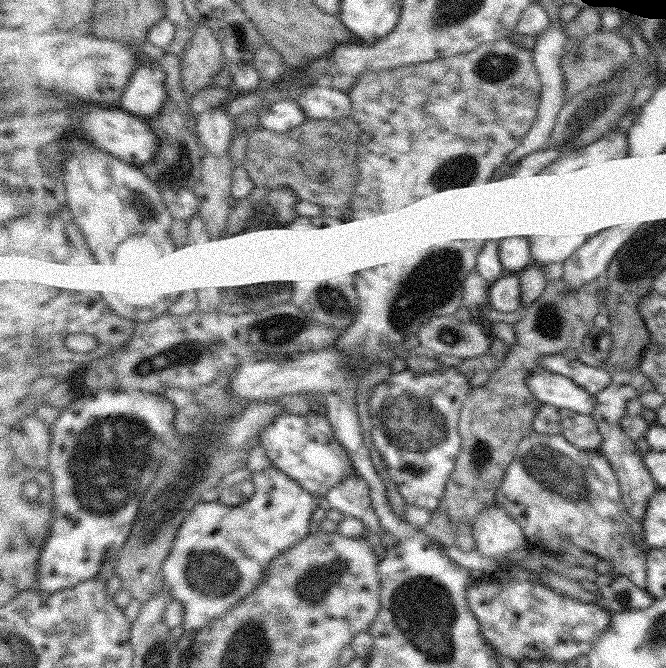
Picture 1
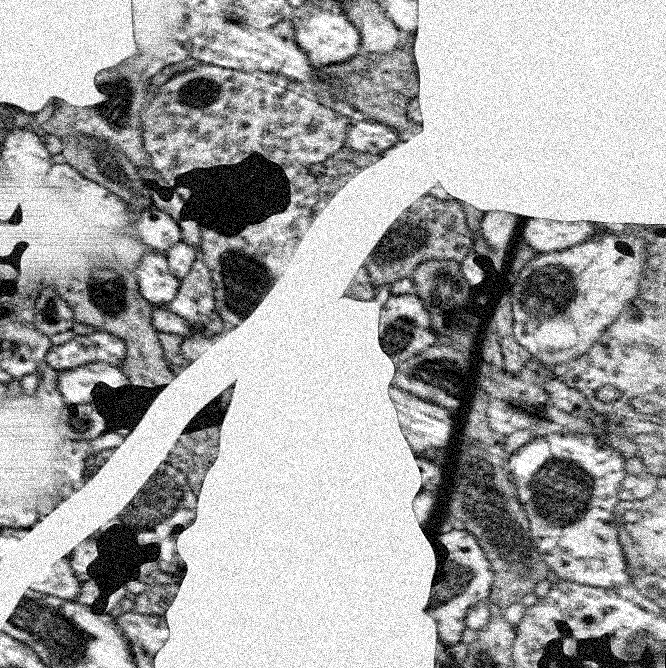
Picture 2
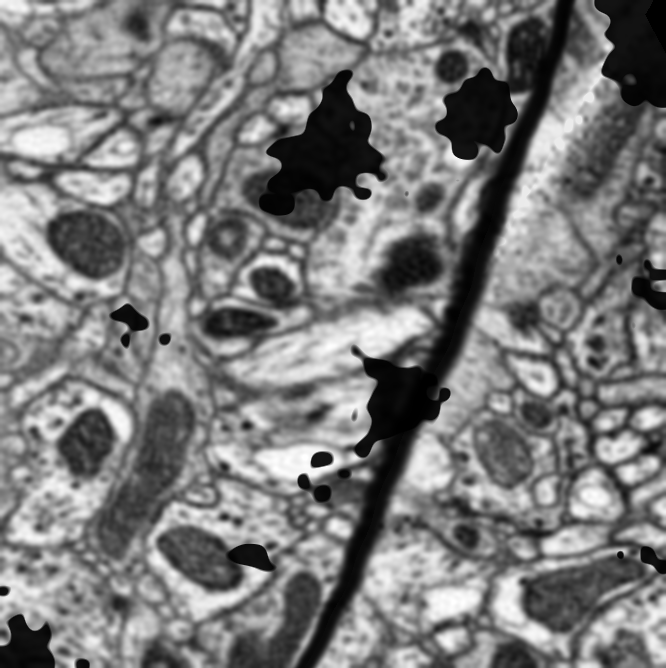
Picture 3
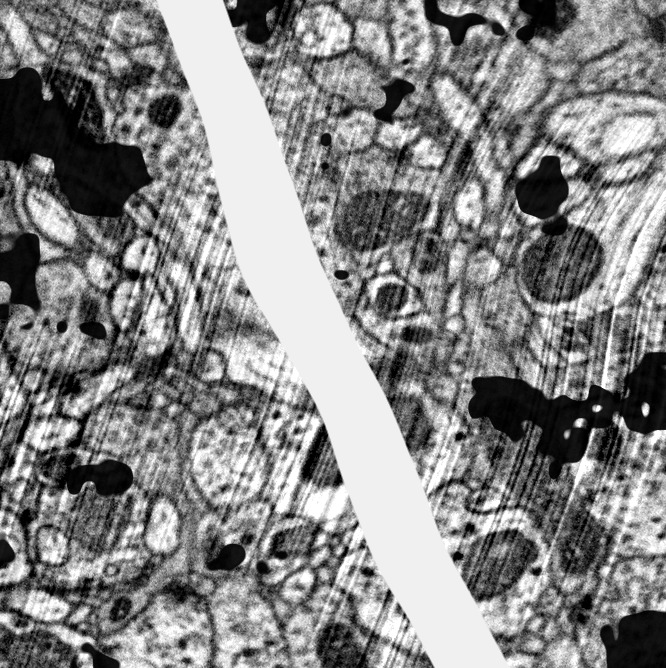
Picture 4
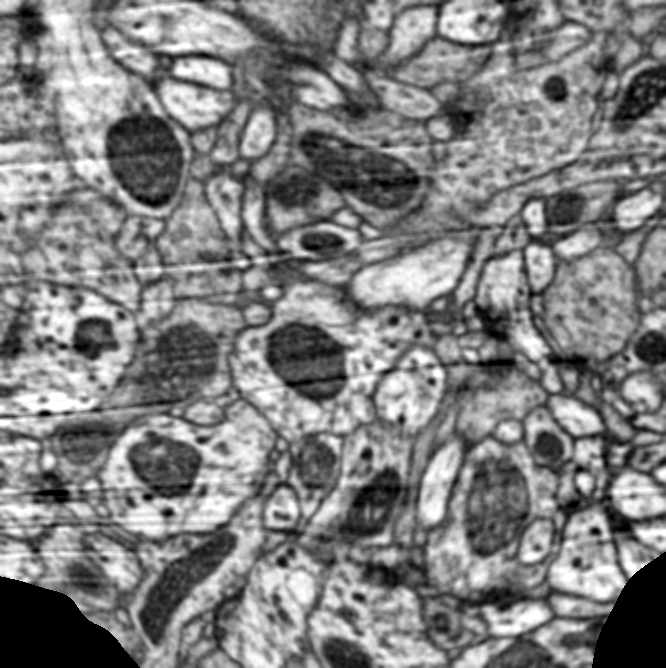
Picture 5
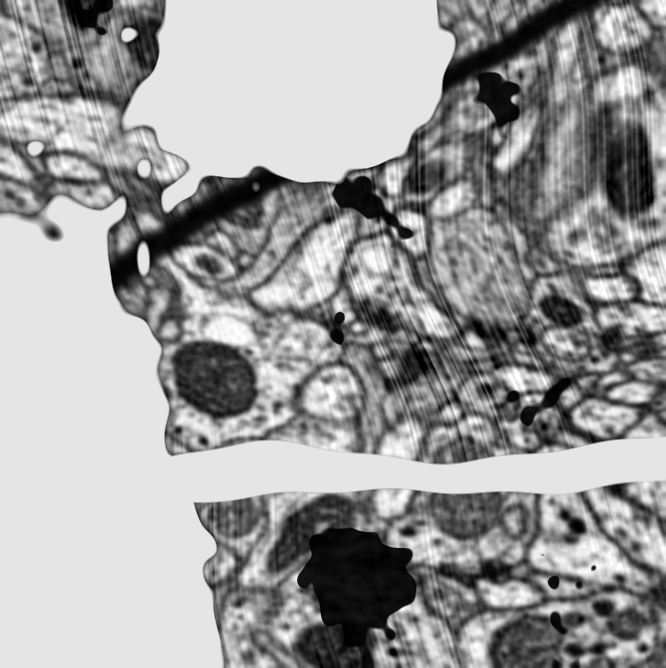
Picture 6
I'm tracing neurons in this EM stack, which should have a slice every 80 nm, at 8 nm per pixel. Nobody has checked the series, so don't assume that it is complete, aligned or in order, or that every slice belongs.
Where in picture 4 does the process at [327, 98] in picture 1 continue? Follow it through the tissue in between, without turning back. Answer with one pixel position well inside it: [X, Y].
[396, 134]

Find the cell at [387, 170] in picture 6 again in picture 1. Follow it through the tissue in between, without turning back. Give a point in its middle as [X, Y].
[513, 254]

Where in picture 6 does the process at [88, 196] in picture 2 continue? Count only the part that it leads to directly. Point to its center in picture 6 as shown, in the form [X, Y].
[520, 134]

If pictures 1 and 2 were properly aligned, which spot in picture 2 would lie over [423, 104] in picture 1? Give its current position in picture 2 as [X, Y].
[266, 126]

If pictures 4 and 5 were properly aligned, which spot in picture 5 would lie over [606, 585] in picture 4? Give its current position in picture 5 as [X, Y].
[46, 466]

